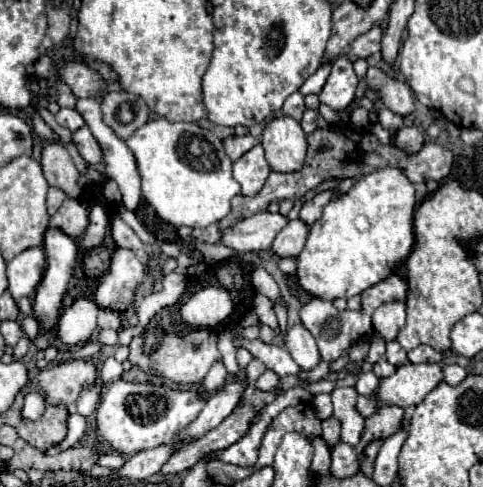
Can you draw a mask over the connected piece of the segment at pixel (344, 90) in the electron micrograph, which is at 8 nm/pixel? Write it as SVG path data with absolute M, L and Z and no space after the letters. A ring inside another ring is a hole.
M341 55L331 65L331 73L319 93L319 101L335 111L343 111L353 101L357 83L359 77L353 71L353 63L345 55Z

